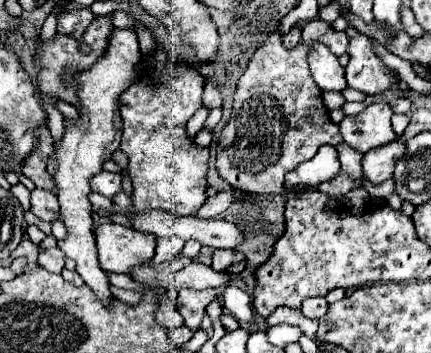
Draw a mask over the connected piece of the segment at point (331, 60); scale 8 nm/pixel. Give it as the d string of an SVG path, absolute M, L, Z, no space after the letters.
M317 42L311 46L307 54L307 62L311 66L313 80L321 90L337 90L341 92L345 84L345 68L339 64L339 58L331 52L329 46Z

